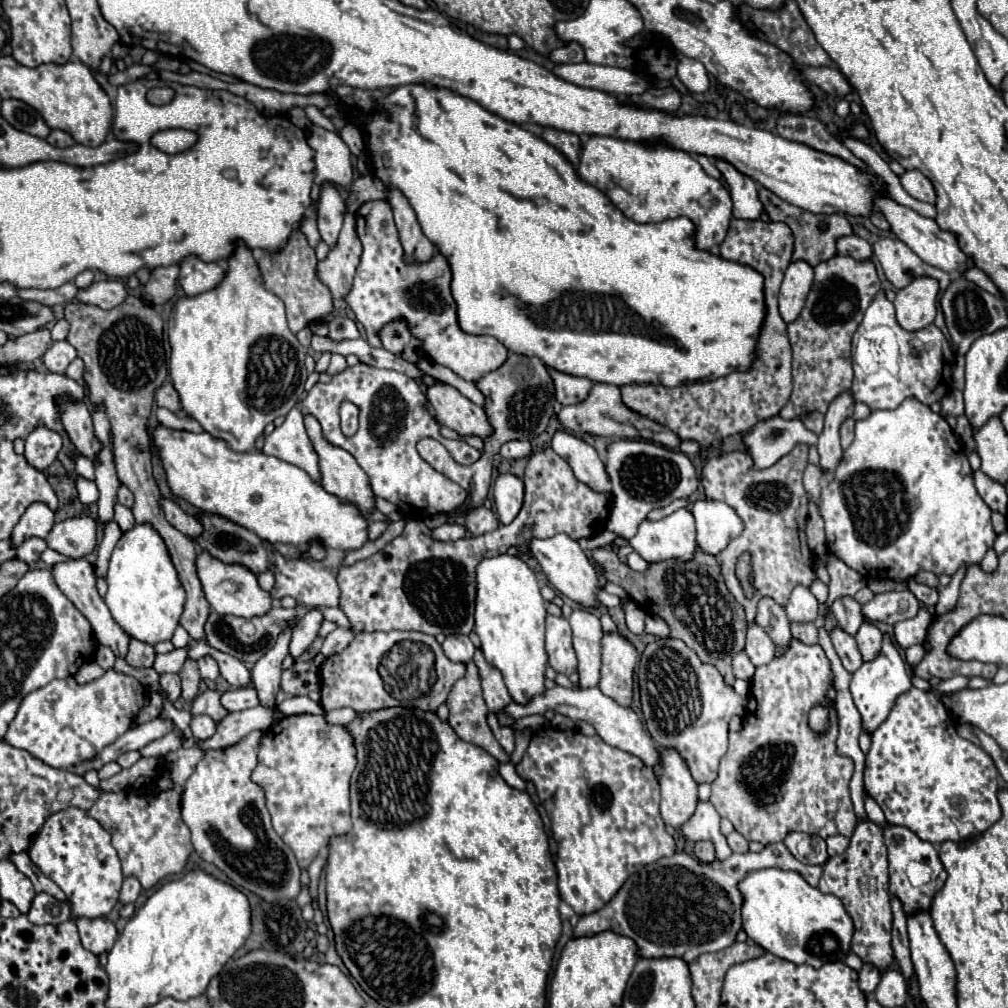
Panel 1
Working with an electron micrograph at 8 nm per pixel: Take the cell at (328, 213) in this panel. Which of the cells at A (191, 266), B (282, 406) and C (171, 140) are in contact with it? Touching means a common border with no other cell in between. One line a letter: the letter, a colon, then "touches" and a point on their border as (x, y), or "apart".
A: apart
B: apart
C: apart

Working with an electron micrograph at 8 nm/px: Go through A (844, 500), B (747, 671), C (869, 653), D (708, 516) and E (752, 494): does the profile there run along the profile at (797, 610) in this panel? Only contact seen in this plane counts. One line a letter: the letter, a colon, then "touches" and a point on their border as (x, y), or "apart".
A: apart
B: apart
C: apart
D: apart
E: touches (792, 591)

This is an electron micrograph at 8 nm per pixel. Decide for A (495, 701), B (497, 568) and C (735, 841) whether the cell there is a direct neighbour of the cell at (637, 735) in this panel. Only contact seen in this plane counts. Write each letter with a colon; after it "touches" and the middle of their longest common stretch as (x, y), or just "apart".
A: touches (508, 713)
B: touches (529, 700)
C: apart

